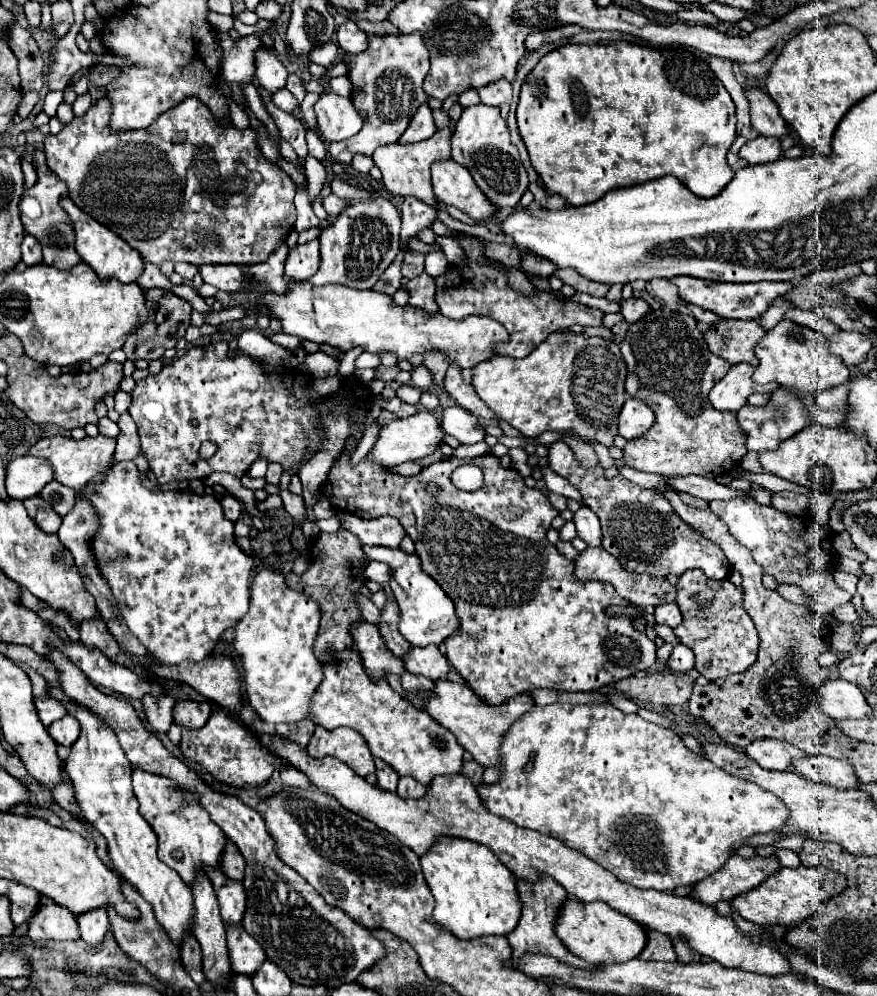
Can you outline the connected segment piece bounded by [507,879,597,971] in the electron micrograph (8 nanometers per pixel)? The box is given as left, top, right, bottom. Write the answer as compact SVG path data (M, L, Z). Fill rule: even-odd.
M517 879L517 889L519 889L519 895L521 895L521 901L523 901L523 915L521 915L521 923L517 925L517 931L513 931L513 935L507 935L507 939L509 939L511 947L513 947L513 957L521 959L527 953L549 955L549 957L555 957L557 961L561 961L565 965L571 965L571 967L585 969L585 971L597 971L595 965L577 959L563 945L563 941L557 939L557 935L555 935L555 923L557 923L559 911L567 901L565 889L557 887L557 883L553 883L553 879L545 879L545 883L537 883L537 887L525 887L525 883L521 883Z

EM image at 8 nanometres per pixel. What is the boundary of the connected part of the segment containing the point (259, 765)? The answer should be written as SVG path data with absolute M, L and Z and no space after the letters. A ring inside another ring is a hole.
M213 711L201 731L183 731L179 747L185 761L199 765L221 785L235 789L265 787L277 769L277 757L271 755L261 743L257 743L257 739L253 739L253 735L249 735L249 731L239 721L223 711Z

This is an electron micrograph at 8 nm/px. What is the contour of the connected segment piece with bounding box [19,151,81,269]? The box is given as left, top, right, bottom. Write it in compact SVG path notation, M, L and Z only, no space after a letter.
M35 151L35 163L37 163L37 183L29 191L23 193L23 199L19 203L21 221L27 229L27 233L31 233L41 243L45 265L51 265L51 267L57 267L57 269L71 269L73 265L77 265L81 261L81 257L77 255L75 245L73 245L75 243L73 227L71 227L67 215L63 213L63 209L59 205L59 197L67 195L67 187L45 165L45 153L43 151Z

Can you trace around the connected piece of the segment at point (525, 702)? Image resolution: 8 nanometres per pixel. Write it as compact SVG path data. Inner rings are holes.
M447 679L437 681L435 685L435 693L437 697L433 697L427 705L427 713L439 721L443 727L447 727L459 741L459 745L463 749L467 749L473 759L483 765L483 767L497 767L497 747L501 745L503 733L509 729L509 725L519 719L525 711L529 711L533 707L533 701L527 693L515 695L505 703L499 705L491 705L485 699L481 699L469 685L465 683L451 683Z

